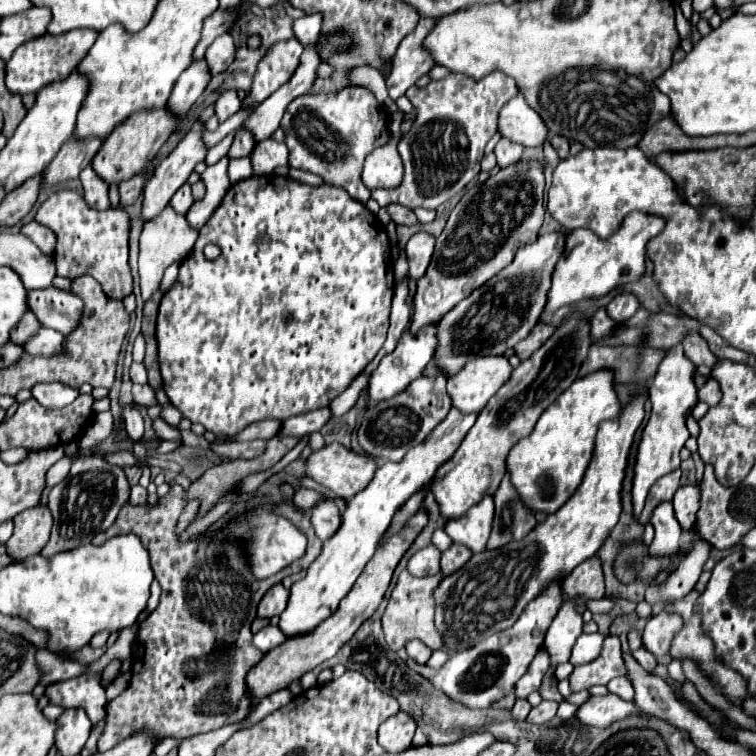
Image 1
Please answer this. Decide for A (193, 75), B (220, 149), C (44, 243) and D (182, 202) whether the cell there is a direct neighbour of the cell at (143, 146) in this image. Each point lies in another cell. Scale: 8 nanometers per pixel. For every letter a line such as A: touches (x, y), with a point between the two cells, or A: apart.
A: touches (170, 111)
B: apart
C: apart
D: apart

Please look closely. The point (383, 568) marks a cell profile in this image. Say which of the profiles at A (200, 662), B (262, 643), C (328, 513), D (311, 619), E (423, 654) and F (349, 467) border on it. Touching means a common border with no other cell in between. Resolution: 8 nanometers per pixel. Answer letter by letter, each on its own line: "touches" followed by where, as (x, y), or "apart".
A: touches (245, 679)
B: touches (275, 646)
C: apart
D: touches (340, 601)
E: apart
F: apart

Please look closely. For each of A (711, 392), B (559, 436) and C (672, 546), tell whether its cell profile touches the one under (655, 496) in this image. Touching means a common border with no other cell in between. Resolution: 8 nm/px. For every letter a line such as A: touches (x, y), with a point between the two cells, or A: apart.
A: apart
B: apart
C: touches (655, 508)

